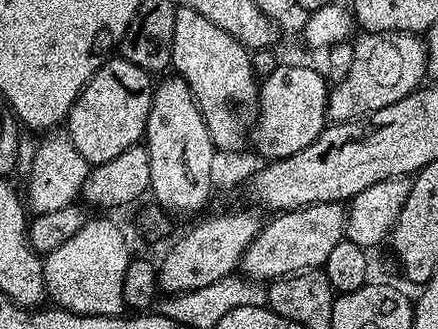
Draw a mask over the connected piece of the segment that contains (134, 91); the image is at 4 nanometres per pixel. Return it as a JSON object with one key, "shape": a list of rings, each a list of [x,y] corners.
{"shape":[[[119,57],[109,58],[93,73],[90,81],[82,89],[80,96],[74,101],[66,120],[66,133],[72,139],[74,149],[86,157],[89,165],[114,161],[118,153],[126,153],[126,149],[137,146],[143,140],[144,130],[150,117],[154,79],[149,72],[138,65]]]}

